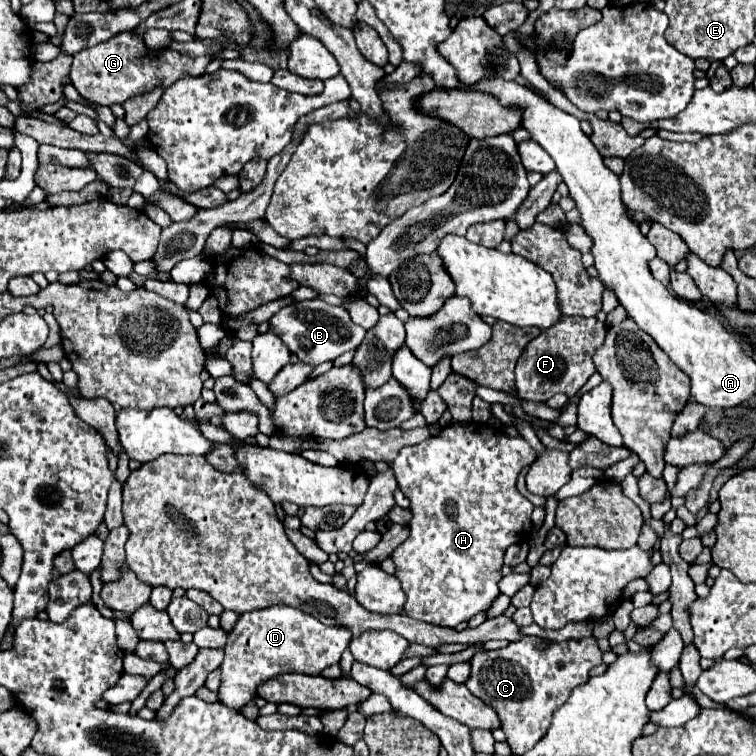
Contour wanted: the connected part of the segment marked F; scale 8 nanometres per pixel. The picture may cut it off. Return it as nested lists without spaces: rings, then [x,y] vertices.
[[[562,316],[550,330],[544,330],[536,336],[516,364],[516,394],[522,400],[544,402],[550,396],[564,392],[574,396],[592,376],[594,352],[602,346],[606,338],[606,326],[596,318],[584,316]]]

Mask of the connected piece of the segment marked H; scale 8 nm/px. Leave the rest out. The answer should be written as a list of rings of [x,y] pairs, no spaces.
[[[478,422],[466,426],[450,424],[442,428],[438,436],[400,450],[392,462],[392,470],[400,490],[412,502],[410,510],[414,518],[408,524],[408,540],[394,550],[392,560],[396,564],[396,576],[408,596],[404,612],[410,618],[456,628],[460,622],[490,608],[492,600],[500,594],[498,580],[502,578],[500,568],[506,548],[514,542],[528,542],[532,536],[530,516],[534,506],[518,492],[516,478],[520,470],[534,460],[536,452],[524,438],[508,438],[504,432]]]

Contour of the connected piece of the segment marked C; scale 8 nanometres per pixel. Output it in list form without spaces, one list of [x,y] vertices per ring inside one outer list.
[[[524,636],[518,642],[508,644],[506,648],[476,652],[470,660],[470,676],[466,680],[466,686],[476,698],[494,708],[502,722],[506,740],[512,746],[512,754],[524,754],[546,734],[552,720],[552,712],[564,706],[572,688],[588,682],[588,672],[598,664],[602,664],[602,650],[598,648],[594,638],[554,642],[540,636]]]

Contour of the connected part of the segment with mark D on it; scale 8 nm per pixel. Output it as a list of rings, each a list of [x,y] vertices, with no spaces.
[[[274,606],[244,612],[236,626],[228,632],[226,656],[220,664],[222,682],[218,688],[220,704],[230,710],[240,710],[258,696],[258,686],[282,674],[300,672],[318,676],[332,664],[340,662],[342,652],[350,644],[350,632],[344,628],[328,628],[310,614],[290,606]]]

